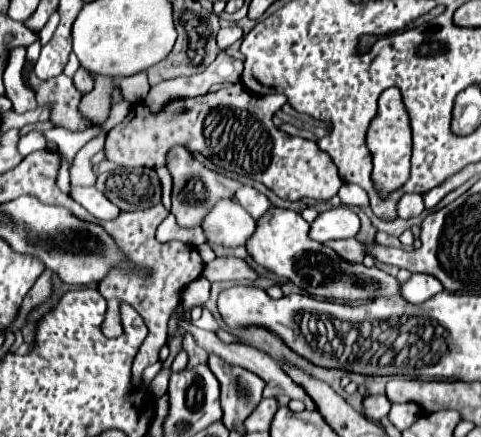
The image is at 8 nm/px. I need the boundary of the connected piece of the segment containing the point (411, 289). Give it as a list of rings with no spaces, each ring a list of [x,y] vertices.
[[[413,274],[407,282],[399,286],[401,296],[411,304],[423,304],[441,290],[441,282],[429,274]]]

